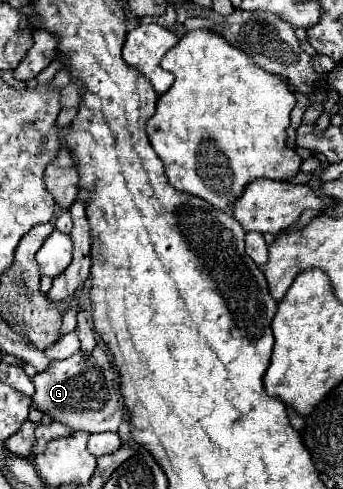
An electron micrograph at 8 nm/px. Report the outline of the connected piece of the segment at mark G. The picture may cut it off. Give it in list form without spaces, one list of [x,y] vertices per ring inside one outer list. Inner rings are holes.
[[[96,346],[92,354],[76,352],[66,360],[54,360],[52,366],[34,376],[36,392],[32,402],[44,414],[50,414],[54,420],[64,422],[68,426],[76,426],[84,432],[102,433],[118,432],[120,422],[124,420],[124,400],[120,394],[116,380],[116,370],[104,352],[104,348]]]

